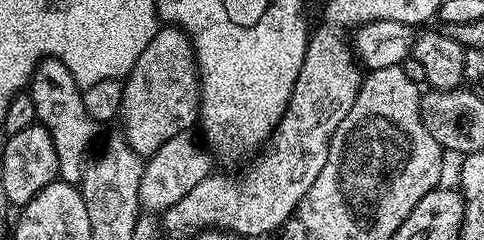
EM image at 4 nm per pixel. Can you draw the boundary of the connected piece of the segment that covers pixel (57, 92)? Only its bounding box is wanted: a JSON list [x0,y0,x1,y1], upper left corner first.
[27,57,99,186]

